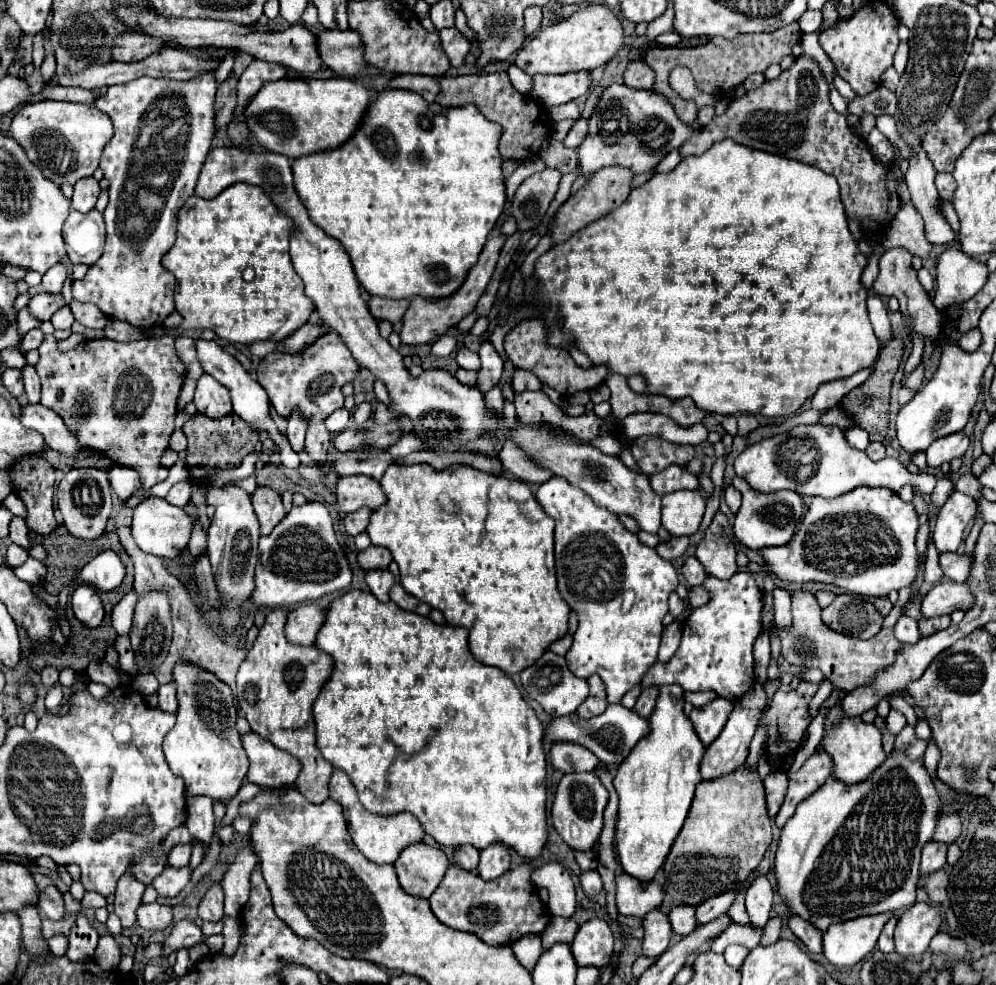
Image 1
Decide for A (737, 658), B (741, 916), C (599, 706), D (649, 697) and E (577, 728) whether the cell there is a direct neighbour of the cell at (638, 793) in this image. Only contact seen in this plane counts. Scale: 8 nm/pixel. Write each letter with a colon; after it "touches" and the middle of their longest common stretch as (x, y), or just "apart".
A: touches (673, 683)
B: apart
C: apart
D: touches (656, 703)
E: touches (638, 742)

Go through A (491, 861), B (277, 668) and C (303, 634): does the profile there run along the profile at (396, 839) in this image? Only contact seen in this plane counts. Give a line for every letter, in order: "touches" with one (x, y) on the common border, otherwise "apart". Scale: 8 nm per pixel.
A: apart
B: touches (329, 783)
C: apart

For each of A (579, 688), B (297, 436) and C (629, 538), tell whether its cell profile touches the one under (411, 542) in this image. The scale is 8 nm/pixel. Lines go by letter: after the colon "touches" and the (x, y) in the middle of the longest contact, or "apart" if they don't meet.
A: touches (533, 663)
B: apart
C: touches (553, 550)

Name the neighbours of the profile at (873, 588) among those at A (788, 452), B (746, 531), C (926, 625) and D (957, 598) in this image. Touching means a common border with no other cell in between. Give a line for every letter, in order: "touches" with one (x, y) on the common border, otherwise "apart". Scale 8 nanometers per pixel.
A: touches (855, 488)
B: touches (790, 538)
C: apart
D: apart

